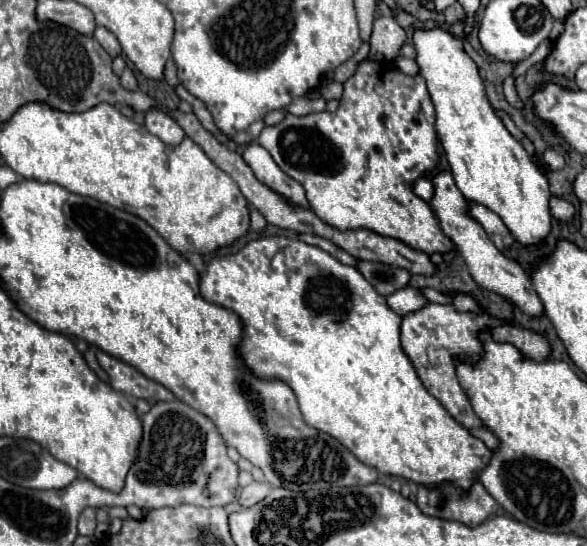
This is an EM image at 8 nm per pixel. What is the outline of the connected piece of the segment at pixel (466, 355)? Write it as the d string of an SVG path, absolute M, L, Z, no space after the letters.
M428 302L420 310L402 316L400 344L402 344L404 354L410 358L412 366L414 366L418 378L422 380L422 384L426 386L426 390L450 412L450 416L458 424L462 422L464 428L478 428L478 426L482 426L482 422L474 414L466 392L460 388L460 382L458 382L456 370L454 370L454 356L458 356L460 360L476 362L482 354L482 344L478 340L478 332L484 328L492 330L494 340L512 342L518 350L522 350L532 360L546 360L550 354L550 346L540 334L512 326L508 322L500 322L488 314L476 316L476 314L468 314L468 312L456 312L454 306L450 306L450 304Z

